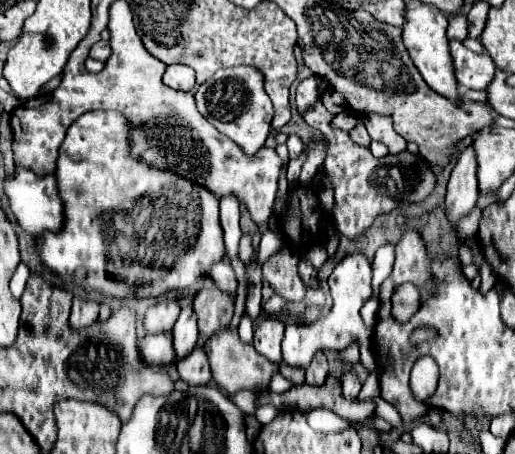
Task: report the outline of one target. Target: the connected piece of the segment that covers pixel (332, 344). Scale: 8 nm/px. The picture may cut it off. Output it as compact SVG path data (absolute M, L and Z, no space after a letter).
M362 253L346 255L332 275L328 277L328 285L333 300L333 306L326 317L321 317L314 323L288 323L285 327L282 340L282 355L284 363L292 367L308 367L316 351L330 347L334 351L340 351L356 342L360 347L360 362L368 371L376 369L376 355L374 355L374 337L372 329L368 329L360 315L362 305L372 295L372 265Z

